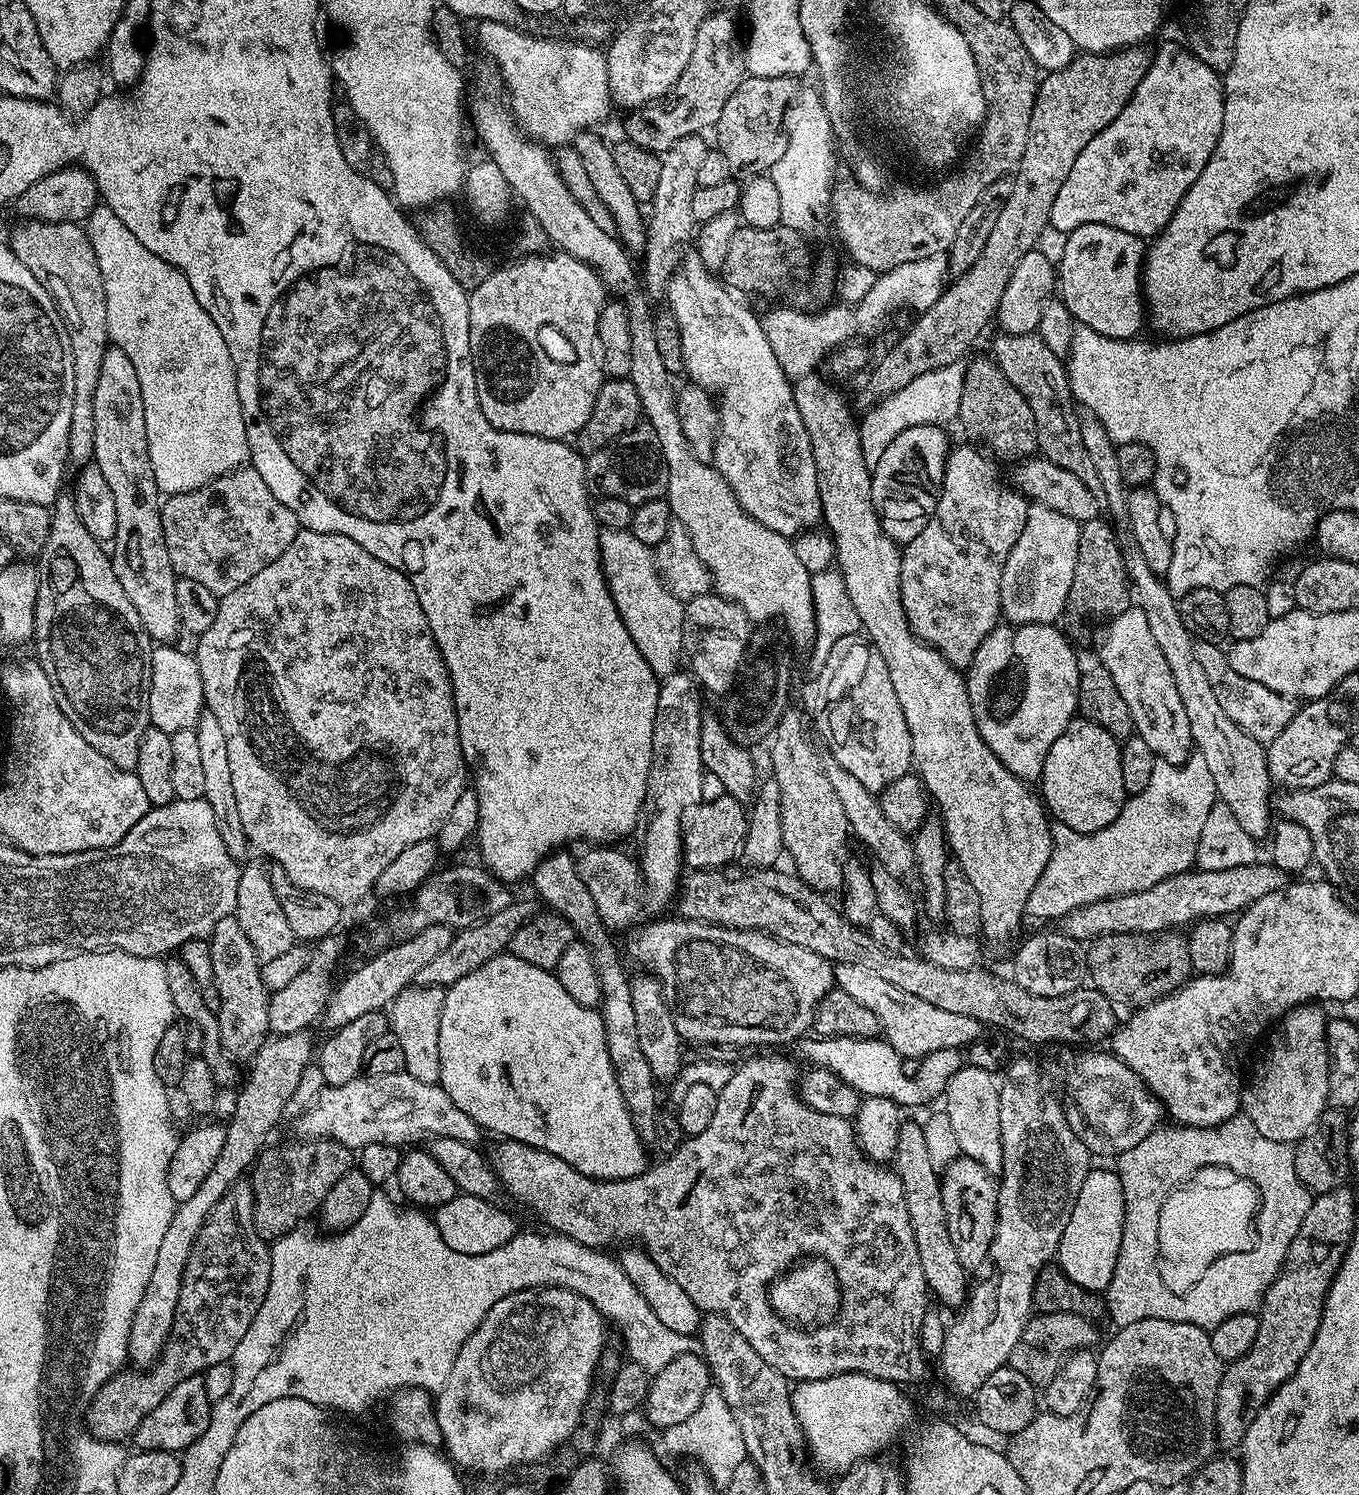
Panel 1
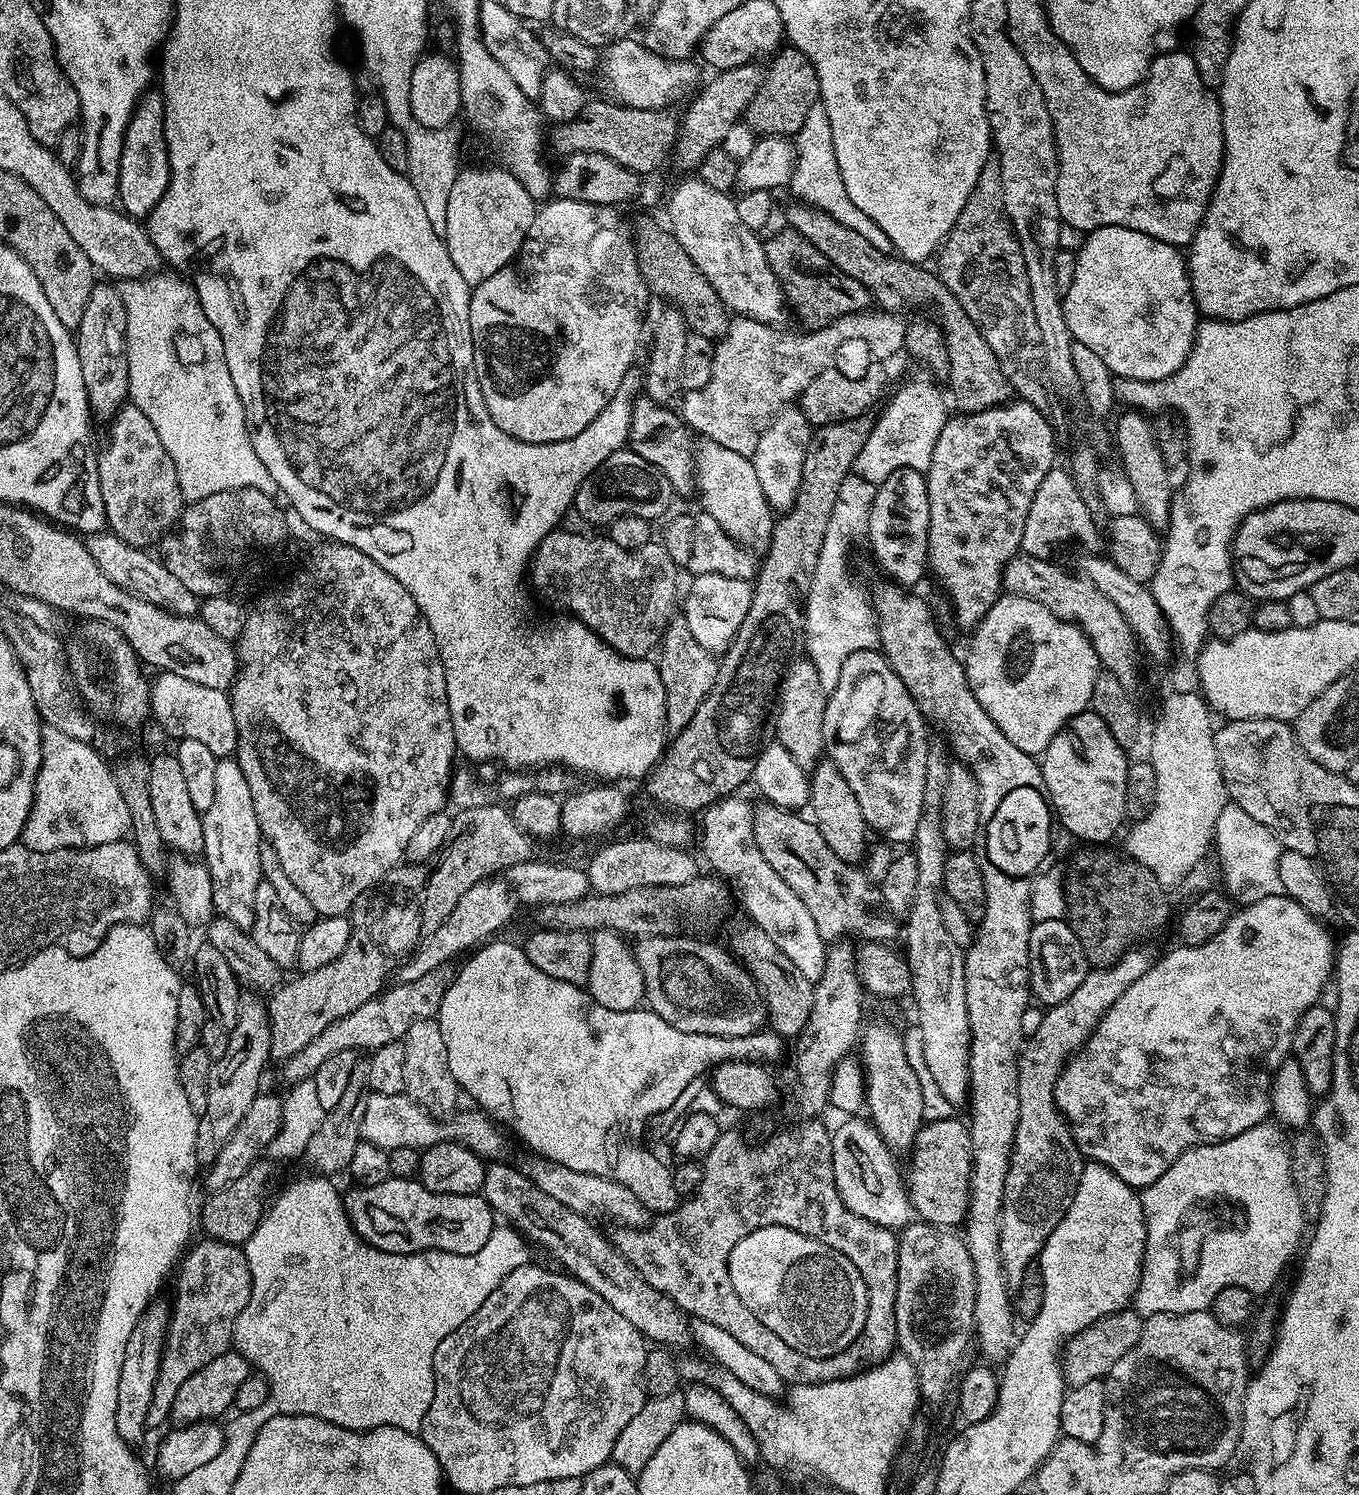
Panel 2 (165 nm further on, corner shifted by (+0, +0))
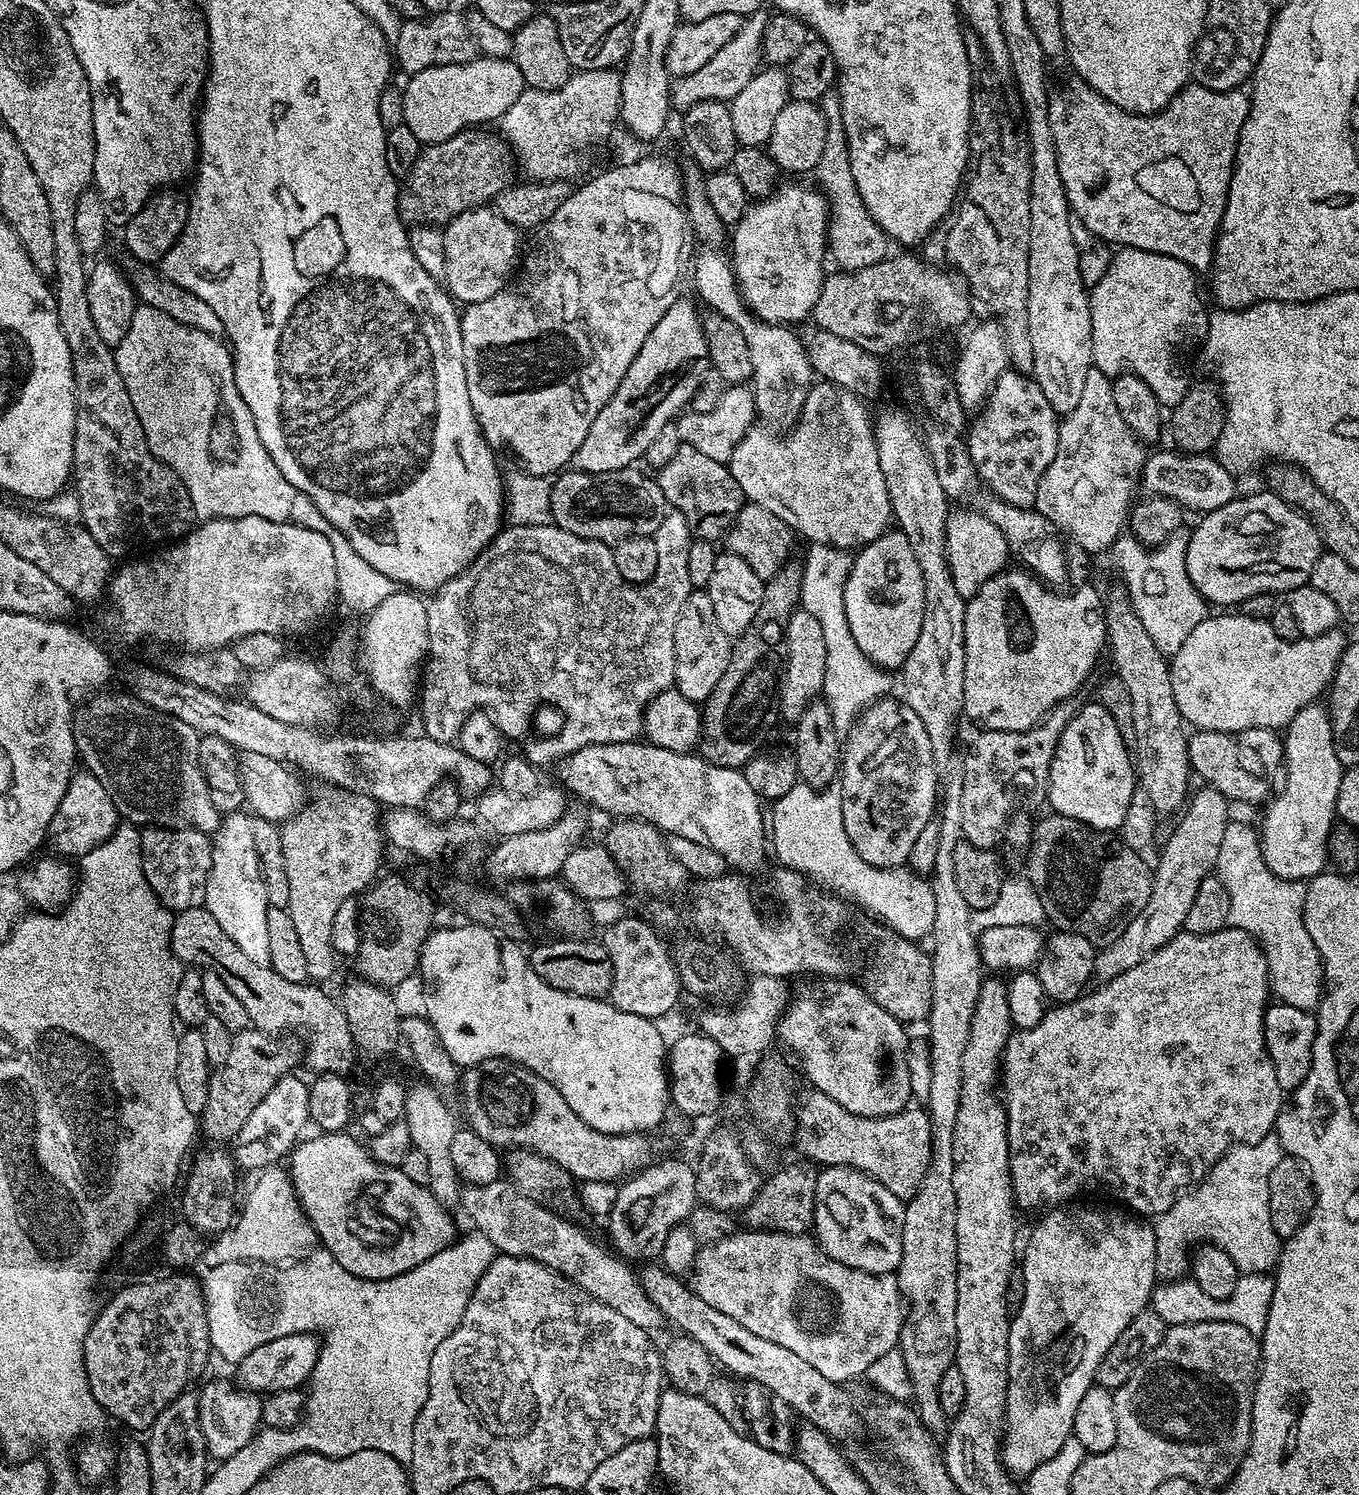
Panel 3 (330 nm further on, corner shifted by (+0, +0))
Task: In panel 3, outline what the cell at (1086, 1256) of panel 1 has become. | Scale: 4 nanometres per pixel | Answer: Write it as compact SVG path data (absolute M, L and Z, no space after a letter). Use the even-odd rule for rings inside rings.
M1057 1206L1045 1211L1044 1216L1036 1224L1036 1229L1028 1236L1028 1245L1022 1248L1022 1271L1026 1278L1026 1298L1022 1302L1022 1310L1018 1310L1011 1317L1008 1326L1008 1389L1006 1390L1006 1414L1004 1420L1004 1434L1002 1437L1002 1459L1005 1468L1013 1477L1026 1478L1042 1462L1054 1458L1058 1450L1070 1439L1073 1439L1072 1427L1074 1414L1078 1414L1078 1402L1086 1395L1086 1390L1094 1386L1096 1371L1106 1358L1106 1350L1114 1346L1118 1334L1130 1326L1140 1312L1149 1307L1152 1289L1156 1287L1156 1230L1147 1219L1141 1218L1131 1211L1116 1208L1072 1208L1076 1206Z

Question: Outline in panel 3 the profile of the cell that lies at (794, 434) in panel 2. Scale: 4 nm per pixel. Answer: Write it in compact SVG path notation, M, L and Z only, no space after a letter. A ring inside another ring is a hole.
M718 246L697 247L696 257L690 260L690 276L696 292L709 304L709 309L725 316L738 330L742 330L742 338L750 346L750 362L752 363L752 379L750 387L756 399L756 411L761 421L769 425L795 424L800 416L802 406L806 402L806 394L812 389L814 373L808 360L808 352L804 349L804 341L796 336L791 327L770 324L753 314L751 308L744 303L740 294L740 286L736 283L729 255Z

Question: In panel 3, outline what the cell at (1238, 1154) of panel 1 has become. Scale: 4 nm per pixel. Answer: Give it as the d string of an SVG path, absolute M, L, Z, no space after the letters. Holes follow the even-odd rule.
M1275 1134L1256 1144L1236 1144L1221 1156L1199 1184L1177 1196L1162 1215L1155 1217L1156 1279L1179 1280L1189 1271L1190 1248L1207 1242L1226 1250L1241 1273L1271 1273L1280 1261L1282 1237L1270 1222L1270 1170L1278 1166L1282 1149Z

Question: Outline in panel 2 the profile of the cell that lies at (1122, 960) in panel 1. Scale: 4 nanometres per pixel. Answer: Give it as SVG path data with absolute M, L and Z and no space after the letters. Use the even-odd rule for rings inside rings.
M1080 846L1080 849L1069 858L1068 869L1065 867L1062 872L1064 877L1064 911L1066 913L1066 919L1068 925L1074 930L1074 934L1078 934L1078 942L1082 942L1082 950L1086 954L1089 965L1092 968L1107 968L1109 964L1113 964L1116 960L1121 960L1127 949L1133 947L1137 942L1147 941L1144 939L1147 936L1154 935L1172 916L1172 908L1168 905L1169 893L1164 886L1159 884L1155 874L1148 870L1141 861L1133 860L1129 855L1121 854L1120 852L1119 856L1118 853L1111 852L1110 849L1111 847L1108 846Z

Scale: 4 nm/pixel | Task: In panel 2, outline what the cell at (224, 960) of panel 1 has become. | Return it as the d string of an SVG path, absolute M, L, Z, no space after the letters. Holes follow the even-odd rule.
M252 990L241 991L240 1005L238 1006L238 1022L230 1029L226 1054L222 1054L220 1060L213 1060L210 1070L210 1082L206 1090L206 1110L199 1113L200 1125L198 1126L198 1138L196 1139L197 1165L207 1166L222 1154L222 1146L238 1130L238 1122L246 1118L250 1106L256 1101L260 1088L260 1075L264 1072L264 1066L270 1062L272 1047L270 1046L270 1026L268 1025L268 1005L263 999L259 1000L257 993Z

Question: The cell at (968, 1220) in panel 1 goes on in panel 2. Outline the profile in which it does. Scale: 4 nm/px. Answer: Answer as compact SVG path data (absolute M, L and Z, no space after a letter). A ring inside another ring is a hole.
M959 1118L925 1123L910 1153L912 1165L906 1168L908 1200L913 1213L925 1224L955 1229L968 1217L972 1177L972 1133Z

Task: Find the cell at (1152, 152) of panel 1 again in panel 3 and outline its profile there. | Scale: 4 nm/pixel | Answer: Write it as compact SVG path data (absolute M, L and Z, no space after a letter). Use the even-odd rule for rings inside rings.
M1072 78L1061 92L1053 91L1048 97L1048 121L1058 154L1058 170L1062 174L1062 186L1066 190L1068 205L1072 207L1072 215L1083 222L1086 230L1090 230L1097 241L1107 242L1109 245L1120 248L1137 248L1150 250L1154 254L1166 254L1170 258L1178 258L1178 262L1186 262L1198 274L1207 273L1211 269L1212 259L1216 253L1216 236L1220 233L1222 214L1226 210L1232 168L1236 165L1236 143L1251 109L1252 102L1247 91L1219 92L1201 84L1189 82L1161 112L1140 116L1136 112L1122 110L1122 106L1114 106L1114 102L1098 94L1098 90L1094 90L1085 80Z

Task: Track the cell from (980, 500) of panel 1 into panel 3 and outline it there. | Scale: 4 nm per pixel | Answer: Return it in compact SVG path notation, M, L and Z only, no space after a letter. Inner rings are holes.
M1015 370L1003 372L998 378L978 415L980 417L973 422L972 429L971 424L967 429L966 443L985 489L996 499L1005 500L1008 504L1019 508L1033 507L1038 494L1038 482L1042 482L1042 474L1046 474L1046 466L1054 462L1054 454L1058 450L1061 417L1056 415L1054 406L1050 406L1046 394L1042 394L1042 386L1038 386L1031 375Z

